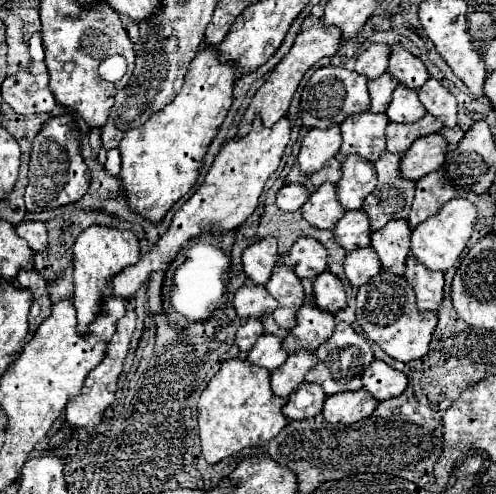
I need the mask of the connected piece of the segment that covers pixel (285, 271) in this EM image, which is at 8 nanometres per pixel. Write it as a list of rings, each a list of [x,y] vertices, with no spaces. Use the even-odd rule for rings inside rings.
[[[277,265],[265,287],[279,301],[279,307],[273,311],[277,325],[291,329],[295,325],[295,313],[303,305],[303,285],[299,277],[291,267]]]

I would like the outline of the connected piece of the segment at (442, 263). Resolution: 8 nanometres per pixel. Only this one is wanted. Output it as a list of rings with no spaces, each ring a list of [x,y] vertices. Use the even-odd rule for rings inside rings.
[[[463,197],[447,201],[435,215],[431,215],[423,223],[419,223],[415,227],[415,231],[411,233],[413,257],[431,271],[447,271],[449,267],[455,265],[459,255],[463,253],[463,249],[473,233],[475,221],[477,221],[477,211],[475,211],[471,201],[467,201]]]

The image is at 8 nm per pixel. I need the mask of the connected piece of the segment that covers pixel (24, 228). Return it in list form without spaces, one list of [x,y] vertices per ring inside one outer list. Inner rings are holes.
[[[21,221],[15,225],[15,233],[29,243],[31,251],[43,251],[47,247],[47,229],[41,221]]]

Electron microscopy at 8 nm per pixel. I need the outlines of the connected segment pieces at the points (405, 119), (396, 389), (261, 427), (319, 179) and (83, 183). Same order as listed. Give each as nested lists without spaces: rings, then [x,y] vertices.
[[[397,85],[397,89],[393,91],[393,99],[385,113],[387,113],[389,121],[393,121],[393,123],[415,123],[427,113],[427,109],[421,105],[415,89]]]
[[[373,359],[373,363],[363,373],[363,387],[377,399],[385,401],[391,397],[399,397],[407,387],[407,377],[389,367],[387,363]]]
[[[239,359],[223,361],[221,369],[201,391],[197,405],[201,453],[205,461],[217,463],[243,447],[263,445],[273,439],[287,425],[287,419],[281,413],[285,403],[285,399],[271,391],[269,373],[265,369],[251,369],[247,361]]]
[[[333,157],[333,159],[329,159],[325,165],[323,165],[323,169],[319,169],[317,173],[313,173],[311,175],[311,183],[315,185],[315,187],[319,187],[319,185],[323,185],[323,183],[337,183],[339,181],[339,177],[341,177],[341,163],[339,163],[339,159],[337,157]]]
[[[61,113],[49,117],[33,141],[31,163],[29,163],[29,185],[25,189],[27,211],[53,209],[79,201],[91,181],[91,171],[81,157],[81,141],[71,127],[71,113]]]

